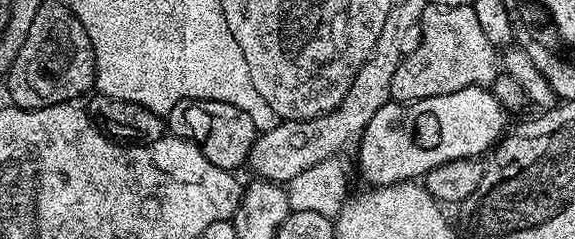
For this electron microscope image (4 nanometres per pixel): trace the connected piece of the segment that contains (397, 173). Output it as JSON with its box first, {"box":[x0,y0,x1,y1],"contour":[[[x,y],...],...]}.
{"box":[367,87,506,186],"contour":[[[467,87],[454,93],[416,99],[395,109],[393,115],[388,109],[374,113],[368,122],[367,134],[372,135],[374,142],[388,146],[388,151],[376,151],[372,155],[373,182],[379,186],[416,181],[430,169],[446,165],[446,161],[483,156],[491,152],[506,131],[506,110],[491,90],[482,87]]]}

